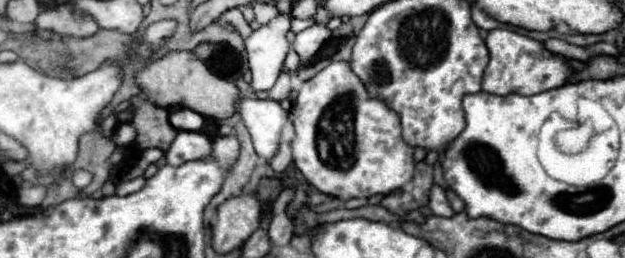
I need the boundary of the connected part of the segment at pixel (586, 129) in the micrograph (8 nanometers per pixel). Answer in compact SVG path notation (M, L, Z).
M582 124L582 126L576 126L576 128L568 130L564 134L564 138L558 136L556 142L566 154L578 154L588 146L590 138L592 138L592 126L590 124Z

